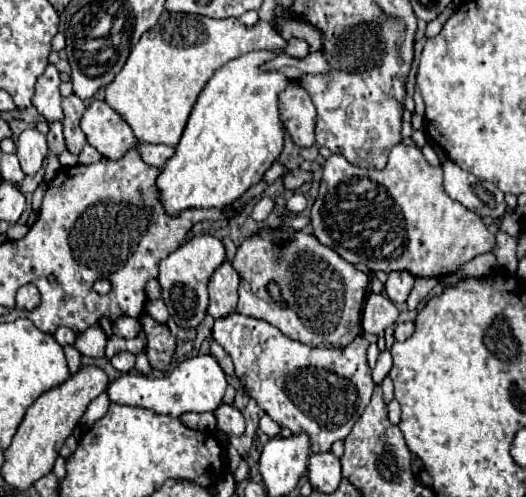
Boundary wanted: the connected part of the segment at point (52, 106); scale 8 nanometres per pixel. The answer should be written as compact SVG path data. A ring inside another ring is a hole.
M47 65L45 73L39 77L39 81L35 85L35 95L33 95L33 105L47 121L57 121L57 119L61 121L63 119L59 85L61 85L61 77L59 77L57 67Z

